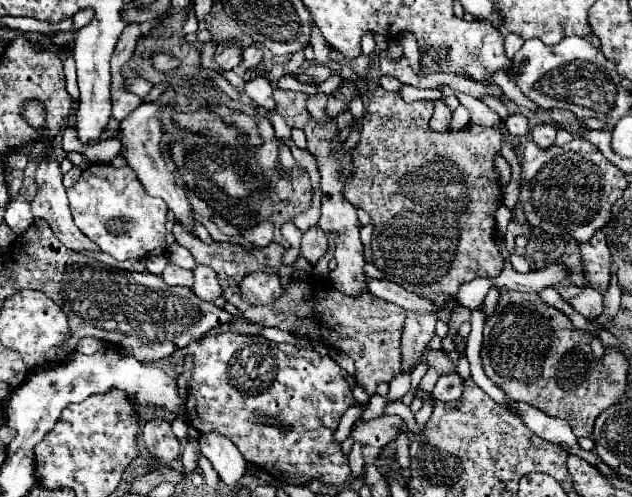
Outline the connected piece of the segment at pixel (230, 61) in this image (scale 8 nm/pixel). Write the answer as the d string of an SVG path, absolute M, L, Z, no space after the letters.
M217 45L215 47L215 63L219 63L221 71L231 71L241 63L241 49L237 45Z

